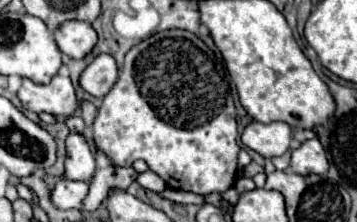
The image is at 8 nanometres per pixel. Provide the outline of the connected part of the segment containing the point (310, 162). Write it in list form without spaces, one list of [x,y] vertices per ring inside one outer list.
[[[318,139],[304,141],[296,151],[292,151],[292,161],[290,167],[298,175],[324,175],[328,173],[328,159],[326,151],[320,145]]]

